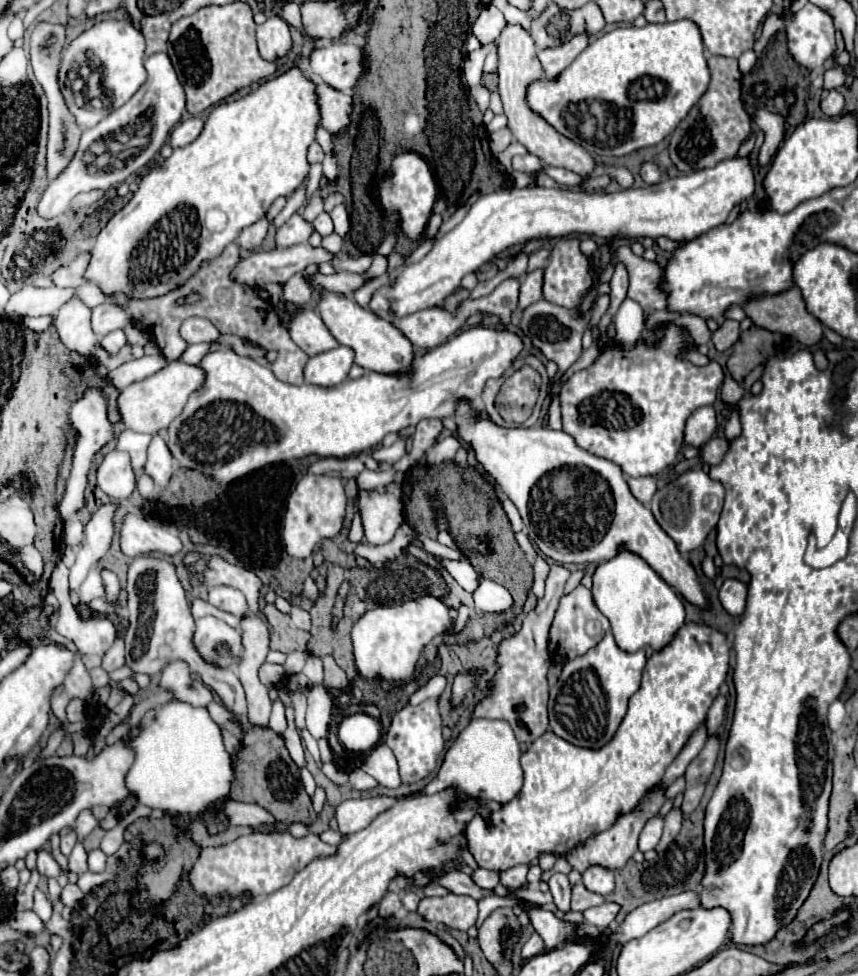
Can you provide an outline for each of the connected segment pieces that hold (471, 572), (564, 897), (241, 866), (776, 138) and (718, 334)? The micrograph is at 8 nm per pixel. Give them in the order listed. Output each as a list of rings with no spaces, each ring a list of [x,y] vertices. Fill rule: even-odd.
[[[458,549],[461,553],[461,556],[464,556],[463,560],[460,562],[452,562],[452,560],[442,560],[442,558],[438,558],[444,566],[446,566],[446,570],[456,578],[456,582],[466,590],[466,592],[474,592],[476,588],[478,588],[478,584],[480,584],[480,576],[476,574],[476,570],[470,566],[470,564],[466,564],[469,562],[469,559],[465,555],[464,549]]]
[[[556,872],[556,874],[550,876],[548,884],[550,884],[550,892],[554,896],[554,904],[560,910],[570,910],[570,890],[572,890],[572,886],[568,882],[568,876]]]
[[[254,832],[248,836],[240,836],[234,842],[224,846],[208,846],[200,850],[198,860],[194,862],[188,882],[190,886],[216,902],[222,896],[238,896],[250,892],[253,899],[268,896],[286,886],[294,874],[306,868],[318,856],[330,856],[336,852],[336,846],[322,842],[316,834],[306,834],[304,838],[294,838],[290,832]]]
[[[760,108],[756,112],[754,120],[756,120],[758,128],[764,132],[764,144],[762,144],[762,150],[758,154],[758,164],[766,168],[770,164],[772,156],[776,154],[780,142],[784,140],[784,122],[786,122],[786,118],[782,114]]]
[[[726,318],[720,328],[712,334],[712,342],[716,346],[716,350],[728,350],[730,346],[734,346],[734,342],[740,338],[740,322]]]

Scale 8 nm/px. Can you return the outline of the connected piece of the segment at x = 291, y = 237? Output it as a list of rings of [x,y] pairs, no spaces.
[[[292,214],[290,220],[286,220],[278,232],[276,232],[276,246],[288,248],[294,244],[308,242],[310,234],[314,234],[314,226],[302,218],[302,214]]]

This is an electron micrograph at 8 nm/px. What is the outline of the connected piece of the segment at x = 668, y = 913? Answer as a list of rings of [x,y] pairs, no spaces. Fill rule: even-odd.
[[[694,890],[660,898],[660,900],[642,904],[634,912],[630,912],[626,920],[620,924],[618,932],[612,936],[616,942],[626,944],[628,940],[640,938],[646,932],[650,932],[654,926],[666,922],[666,918],[672,918],[674,914],[678,914],[678,910],[696,910],[696,908],[700,908],[700,902],[698,902],[698,892]]]

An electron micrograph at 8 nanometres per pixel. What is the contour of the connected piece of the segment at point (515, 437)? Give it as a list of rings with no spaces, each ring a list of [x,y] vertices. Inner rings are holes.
[[[460,402],[454,418],[458,436],[474,448],[478,462],[514,502],[528,538],[548,558],[558,564],[600,564],[626,550],[638,554],[688,602],[700,608],[708,606],[692,564],[682,558],[674,540],[658,526],[652,512],[632,496],[620,466],[582,450],[562,430],[544,426],[500,428],[480,416],[468,402]]]

